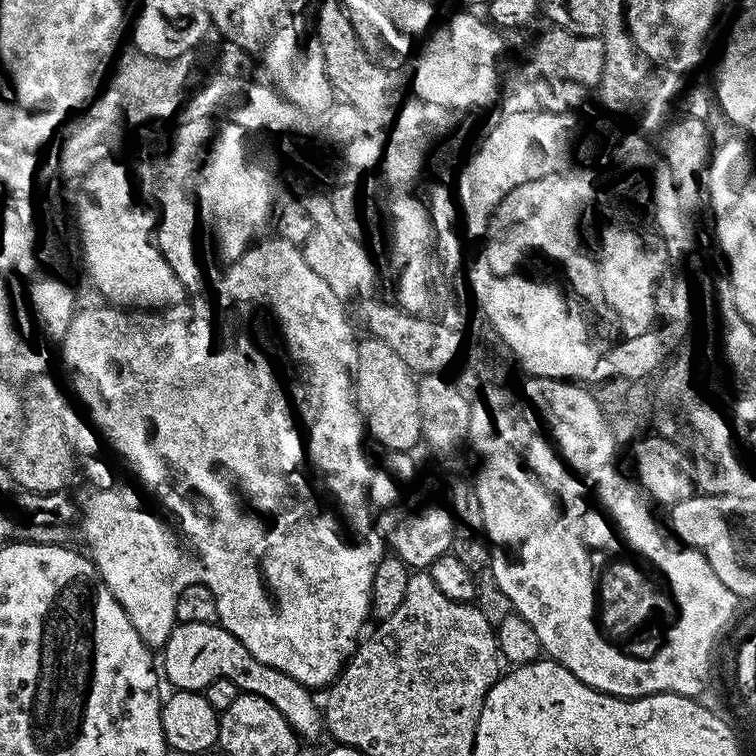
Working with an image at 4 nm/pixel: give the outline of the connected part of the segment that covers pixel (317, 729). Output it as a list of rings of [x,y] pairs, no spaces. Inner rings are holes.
[[[219,623],[176,624],[170,638],[166,638],[162,655],[164,655],[162,676],[163,679],[165,676],[173,684],[171,686],[173,689],[181,692],[203,692],[206,686],[210,686],[210,682],[218,682],[219,680],[234,682],[234,686],[240,692],[249,692],[258,698],[266,698],[266,702],[270,702],[270,706],[274,706],[274,710],[278,710],[284,715],[286,722],[290,724],[301,741],[316,740],[319,738],[320,732],[322,736],[322,708],[318,700],[312,697],[315,695],[309,689],[303,688],[298,682],[294,682],[289,676],[258,662],[254,658],[254,654],[250,654],[250,650],[246,650],[246,646],[242,646],[242,642],[238,642],[238,638],[234,638],[234,634],[230,634],[225,628],[220,627]]]

